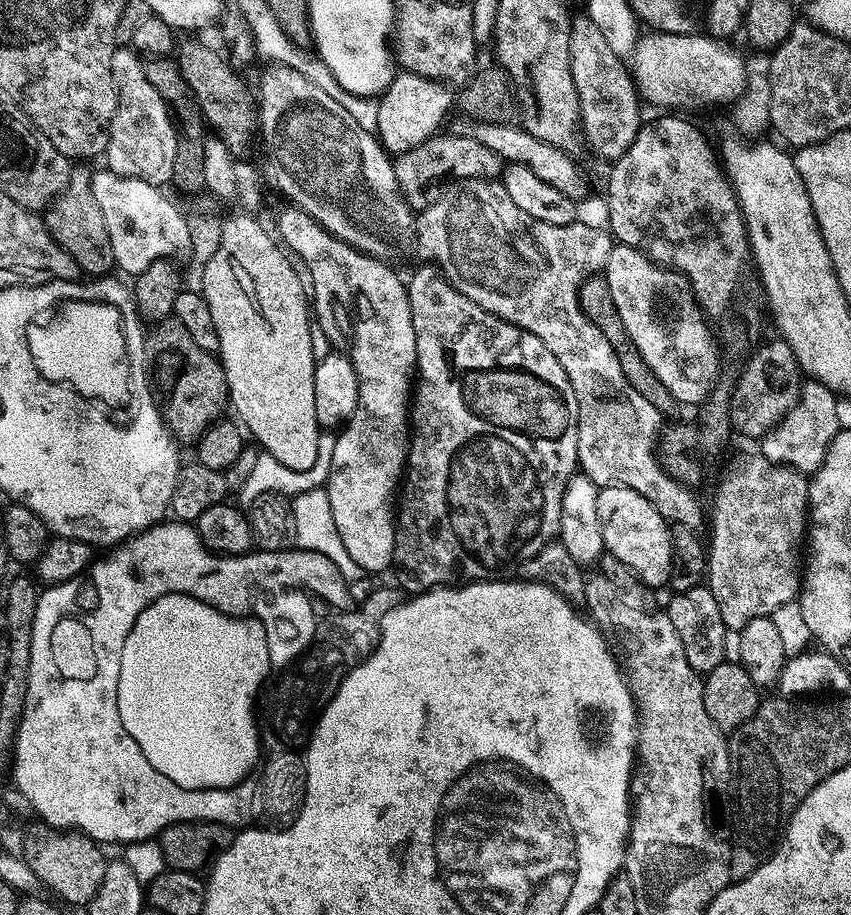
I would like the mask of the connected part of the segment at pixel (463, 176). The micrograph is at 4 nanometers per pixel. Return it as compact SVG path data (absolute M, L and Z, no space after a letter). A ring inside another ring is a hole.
M432 134L428 140L422 142L416 149L410 150L404 155L397 155L394 160L396 180L400 183L400 189L405 199L413 209L420 210L425 206L438 202L446 191L444 180L448 182L463 182L465 180L490 180L499 177L502 161L482 142L474 138L457 136L438 136Z

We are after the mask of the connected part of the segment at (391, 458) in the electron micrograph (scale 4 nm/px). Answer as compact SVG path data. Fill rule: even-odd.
M366 382L358 386L358 406L352 417L339 429L334 442L334 454L330 458L330 470L326 487L330 498L330 511L334 514L334 526L338 526L338 538L350 553L350 558L362 566L365 574L384 572L393 567L392 555L396 541L396 517L394 501L406 472L410 447L410 401L414 390L406 388L366 388Z

